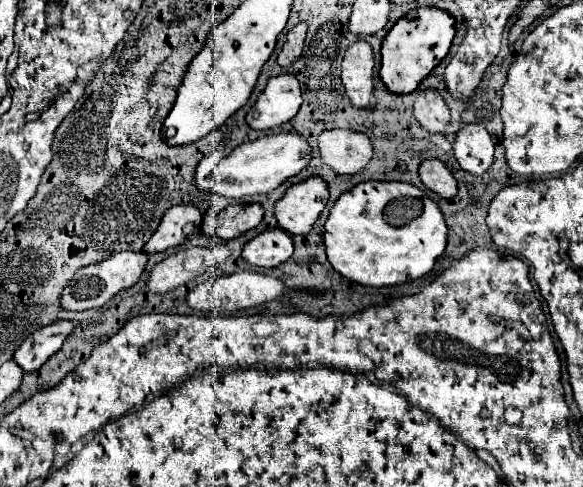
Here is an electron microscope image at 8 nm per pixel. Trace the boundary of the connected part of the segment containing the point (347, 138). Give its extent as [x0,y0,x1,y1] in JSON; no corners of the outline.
[319,129,373,175]

